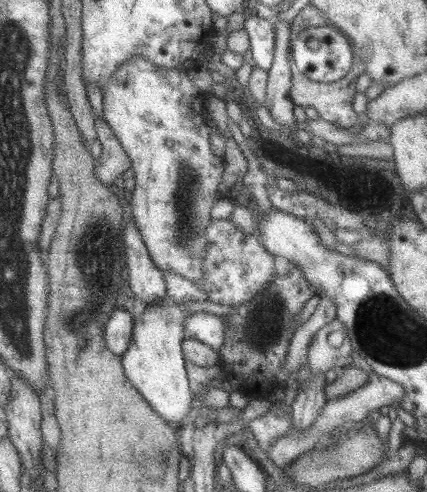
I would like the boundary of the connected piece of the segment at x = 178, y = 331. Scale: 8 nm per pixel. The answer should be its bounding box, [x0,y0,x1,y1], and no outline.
[119,299,231,427]

